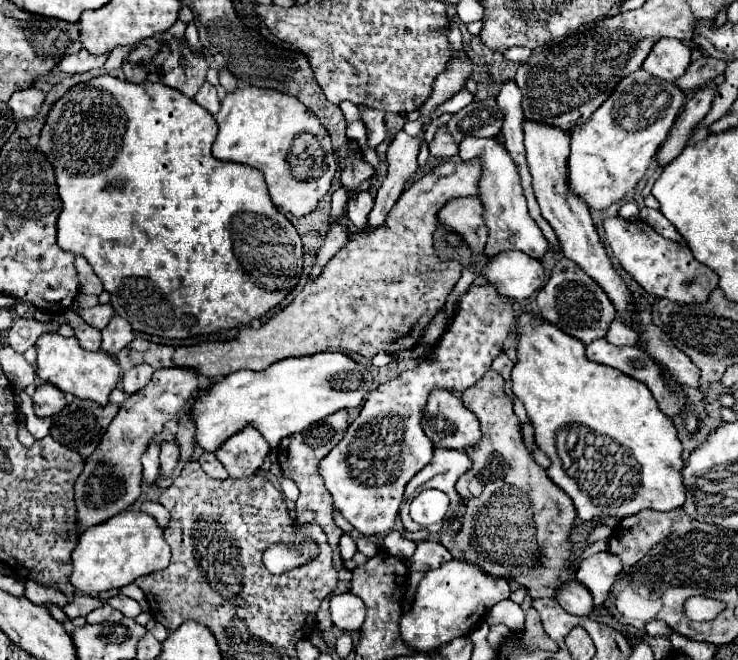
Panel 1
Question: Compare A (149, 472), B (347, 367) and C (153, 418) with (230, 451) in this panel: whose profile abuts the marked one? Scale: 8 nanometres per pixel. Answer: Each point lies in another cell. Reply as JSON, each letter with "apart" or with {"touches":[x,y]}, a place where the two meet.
{"A":"apart","B":{"touches":[243,429]},"C":"apart"}

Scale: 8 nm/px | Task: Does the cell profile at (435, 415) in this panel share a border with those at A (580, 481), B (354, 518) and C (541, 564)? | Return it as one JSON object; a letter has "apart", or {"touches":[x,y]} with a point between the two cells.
{"A":"apart","B":{"touches":[424,408]},"C":{"touches":[478,423]}}

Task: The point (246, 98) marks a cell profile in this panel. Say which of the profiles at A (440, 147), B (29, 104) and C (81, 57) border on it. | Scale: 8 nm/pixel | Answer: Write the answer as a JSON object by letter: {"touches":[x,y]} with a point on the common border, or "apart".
{"A":"apart","B":"apart","C":"apart"}

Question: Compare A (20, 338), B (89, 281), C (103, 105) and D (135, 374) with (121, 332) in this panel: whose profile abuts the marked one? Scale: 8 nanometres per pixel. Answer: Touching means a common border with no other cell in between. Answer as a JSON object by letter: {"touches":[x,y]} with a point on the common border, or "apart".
{"A":"apart","B":"apart","C":{"touches":[126,321]},"D":"apart"}

